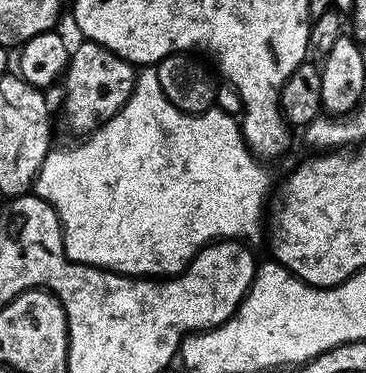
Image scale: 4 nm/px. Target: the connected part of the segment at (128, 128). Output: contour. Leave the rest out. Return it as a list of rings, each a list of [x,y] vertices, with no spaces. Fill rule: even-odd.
[[[138,69],[135,88],[124,108],[111,121],[104,122],[98,130],[92,131],[86,138],[89,138],[86,142],[81,142],[70,150],[50,149],[48,156],[43,160],[35,183],[37,197],[53,207],[61,222],[61,237],[65,240],[65,254],[70,262],[82,262],[84,266],[100,266],[102,270],[113,270],[116,274],[139,278],[172,276],[180,274],[193,261],[193,257],[210,242],[249,240],[245,238],[253,238],[260,232],[261,213],[265,210],[265,197],[269,194],[269,174],[245,145],[245,137],[241,135],[238,119],[216,108],[204,110],[202,114],[183,113],[179,108],[175,108],[175,104],[171,104],[171,100],[167,100],[167,96],[163,96],[163,88],[159,88],[156,69]]]

